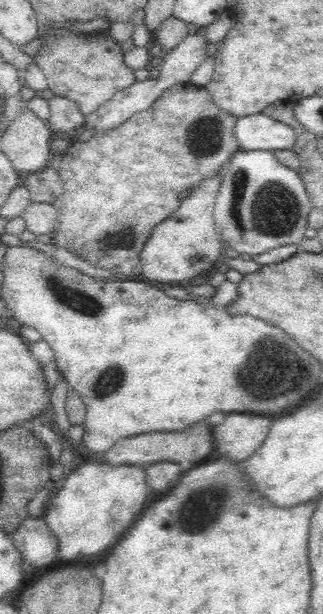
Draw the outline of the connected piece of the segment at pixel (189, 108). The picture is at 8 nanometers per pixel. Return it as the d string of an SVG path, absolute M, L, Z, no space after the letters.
M172 85L170 89L166 89L146 111L142 113L136 113L134 117L130 117L128 121L124 121L122 125L114 127L114 129L108 129L108 131L102 131L102 133L96 133L90 141L78 141L74 139L70 149L62 155L62 165L60 165L60 177L64 181L64 193L52 203L56 209L58 209L58 225L56 225L56 233L54 233L54 239L56 239L56 247L62 247L74 255L78 255L80 259L88 261L90 265L96 265L96 267L102 267L102 269L110 269L116 279L124 279L128 275L140 275L142 273L142 261L140 261L140 253L150 237L150 231L160 223L160 219L164 221L168 215L172 215L180 203L176 199L176 195L180 191L186 191L186 189L192 189L192 185L200 183L204 177L212 177L216 175L230 159L232 155L236 155L240 151L240 143L238 143L238 137L234 133L236 129L236 121L238 117L236 115L230 115L228 111L220 109L212 95L206 91L206 87L198 87L198 85Z

